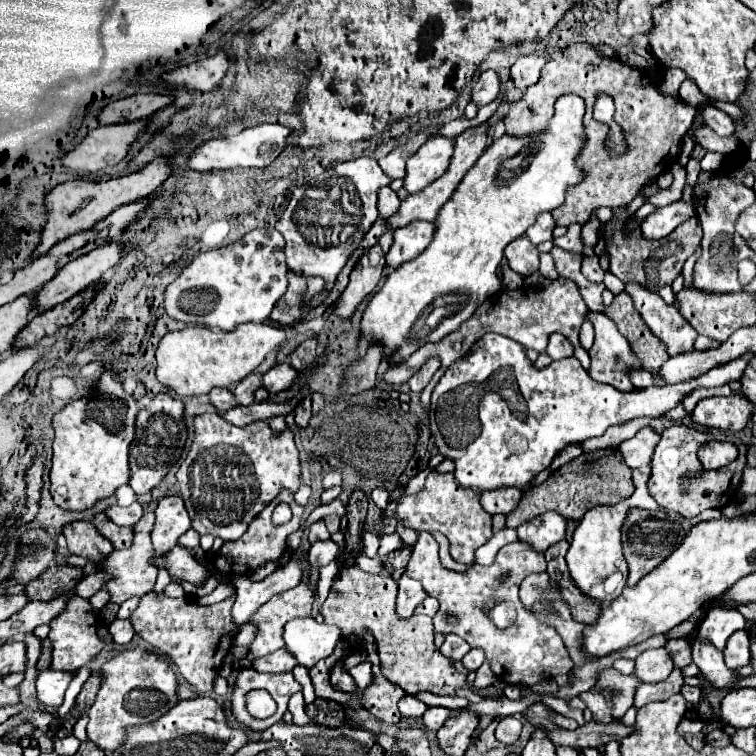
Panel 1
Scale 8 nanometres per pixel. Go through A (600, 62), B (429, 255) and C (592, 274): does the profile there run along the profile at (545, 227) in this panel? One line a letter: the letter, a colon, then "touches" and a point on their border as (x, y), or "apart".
A: touches (553, 218)
B: touches (535, 220)
C: apart

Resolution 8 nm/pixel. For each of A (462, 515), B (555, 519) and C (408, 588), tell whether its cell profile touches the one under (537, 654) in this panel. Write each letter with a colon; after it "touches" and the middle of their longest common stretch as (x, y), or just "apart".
A: touches (425, 531)
B: touches (530, 546)
C: touches (419, 581)

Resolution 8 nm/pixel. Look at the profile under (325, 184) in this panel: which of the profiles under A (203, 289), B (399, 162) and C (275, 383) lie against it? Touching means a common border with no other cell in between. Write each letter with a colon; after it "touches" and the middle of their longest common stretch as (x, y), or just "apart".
A: touches (283, 248)
B: touches (384, 171)
C: apart

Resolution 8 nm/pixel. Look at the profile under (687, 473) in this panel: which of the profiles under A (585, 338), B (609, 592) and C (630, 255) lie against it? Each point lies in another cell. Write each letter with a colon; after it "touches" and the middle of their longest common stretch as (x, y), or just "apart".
A: apart
B: touches (650, 493)
C: apart

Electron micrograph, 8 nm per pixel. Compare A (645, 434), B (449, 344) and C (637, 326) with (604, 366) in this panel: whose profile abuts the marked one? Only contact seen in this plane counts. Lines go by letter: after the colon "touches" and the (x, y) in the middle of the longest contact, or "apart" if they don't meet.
A: apart
B: touches (590, 358)
C: touches (624, 337)

